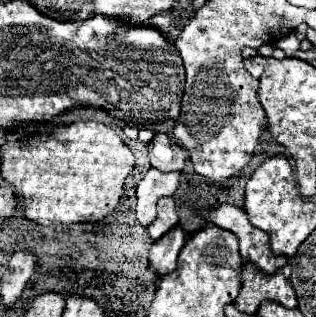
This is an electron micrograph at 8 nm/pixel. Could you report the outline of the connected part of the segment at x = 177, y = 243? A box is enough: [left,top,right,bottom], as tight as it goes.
[149,225,187,275]

